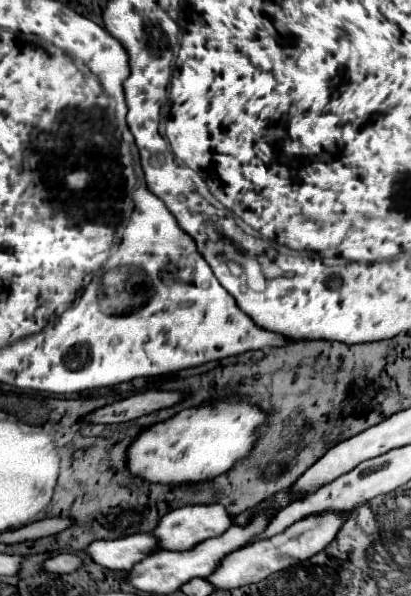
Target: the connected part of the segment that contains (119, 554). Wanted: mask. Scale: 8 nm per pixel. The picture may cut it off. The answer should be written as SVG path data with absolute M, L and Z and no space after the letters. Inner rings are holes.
M137 533L115 541L95 541L87 547L87 555L93 563L111 571L129 571L137 561L155 551L155 539L151 533Z

